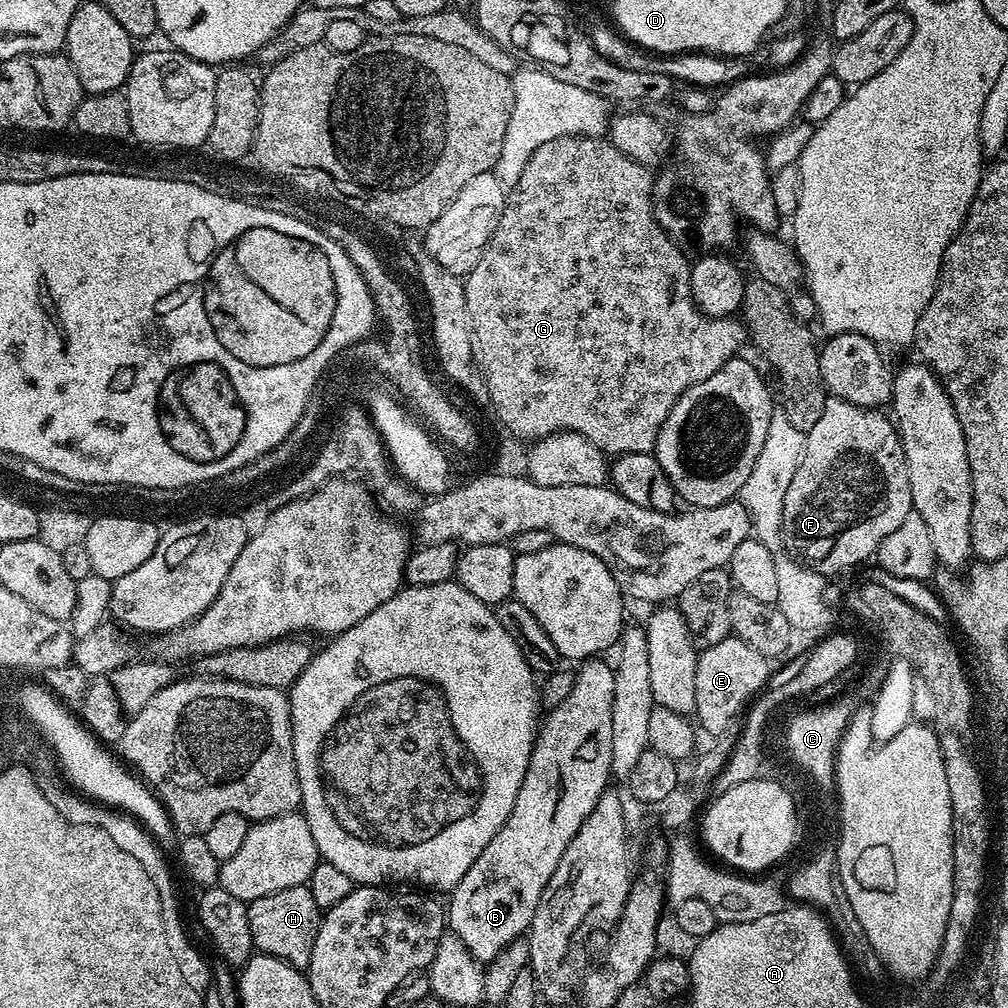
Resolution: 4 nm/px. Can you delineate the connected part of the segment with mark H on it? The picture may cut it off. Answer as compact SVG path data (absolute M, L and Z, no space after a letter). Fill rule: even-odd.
M305 885L266 894L248 904L252 947L257 953L273 956L301 970L307 969L310 954L314 954L314 938L318 938L321 915L322 910L318 902L314 902L314 894L310 894Z

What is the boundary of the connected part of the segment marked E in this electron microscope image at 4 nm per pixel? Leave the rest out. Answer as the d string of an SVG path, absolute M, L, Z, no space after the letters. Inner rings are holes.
M735 634L714 646L704 648L696 657L694 678L695 719L699 727L715 738L726 726L737 723L738 717L755 701L770 680L769 657L758 654L754 646L746 646ZM740 712L740 713L739 713ZM736 715L738 715L736 717Z

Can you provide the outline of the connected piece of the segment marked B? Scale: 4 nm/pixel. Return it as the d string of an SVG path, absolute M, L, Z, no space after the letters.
M604 658L585 660L577 668L580 669L575 669L574 686L570 690L570 694L566 694L566 698L562 698L562 702L558 702L558 706L543 717L536 742L532 748L530 766L526 770L526 778L522 780L522 790L518 790L518 798L514 798L514 810L510 810L510 818L506 818L506 822L502 822L502 830L498 830L498 834L494 834L494 838L490 838L490 842L486 842L486 850L482 850L482 854L478 854L478 858L474 858L474 866L470 866L470 870L466 870L466 874L462 874L462 878L455 888L451 889L452 901L447 901L446 904L446 924L450 932L465 944L466 950L473 958L481 962L495 959L503 948L508 948L527 933L530 922L534 918L534 910L538 910L542 890L546 890L546 882L550 882L550 874L554 874L554 870L558 870L558 862L562 858L562 854L566 854L566 846L570 846L570 840L574 838L574 834L578 834L582 822L586 822L586 818L590 818L590 810L594 810L594 806L598 806L598 798L602 798L602 794L609 787L608 780L613 779L611 731L614 711L614 668L611 663L608 665Z

